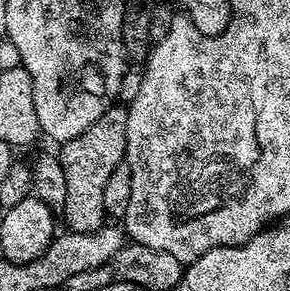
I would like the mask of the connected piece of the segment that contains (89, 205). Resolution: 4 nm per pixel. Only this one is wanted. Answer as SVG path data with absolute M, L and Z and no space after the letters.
M114 104L82 136L74 136L74 140L63 143L59 147L58 157L66 172L66 208L62 215L67 229L71 232L94 232L105 225L106 215L102 204L102 195L106 188L106 180L110 180L110 172L125 161L126 152L126 120L128 107Z

